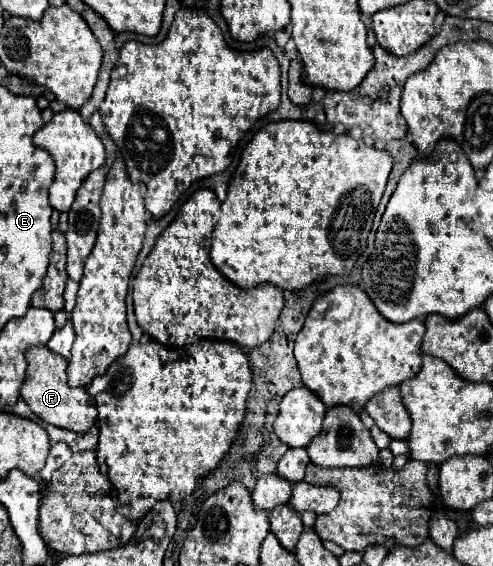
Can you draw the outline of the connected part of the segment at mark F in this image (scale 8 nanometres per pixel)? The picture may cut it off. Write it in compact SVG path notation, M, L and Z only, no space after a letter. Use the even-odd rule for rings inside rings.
M35 346L27 352L27 376L21 386L21 398L43 422L61 426L73 432L87 432L97 422L97 406L85 388L71 388L67 384L67 360L47 346Z

